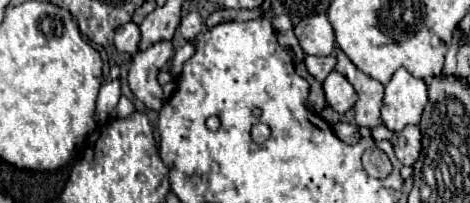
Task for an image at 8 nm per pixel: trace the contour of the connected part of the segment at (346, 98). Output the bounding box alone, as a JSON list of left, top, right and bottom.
[323,70,357,114]

